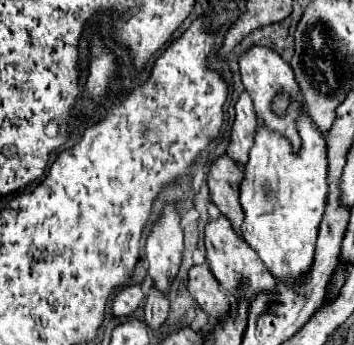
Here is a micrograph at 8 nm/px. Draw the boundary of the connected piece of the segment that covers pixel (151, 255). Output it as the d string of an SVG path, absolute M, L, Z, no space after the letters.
M173 206L163 210L163 216L153 224L145 246L145 258L149 262L149 276L153 286L169 294L171 282L175 280L183 256L183 228L179 224L179 214Z

